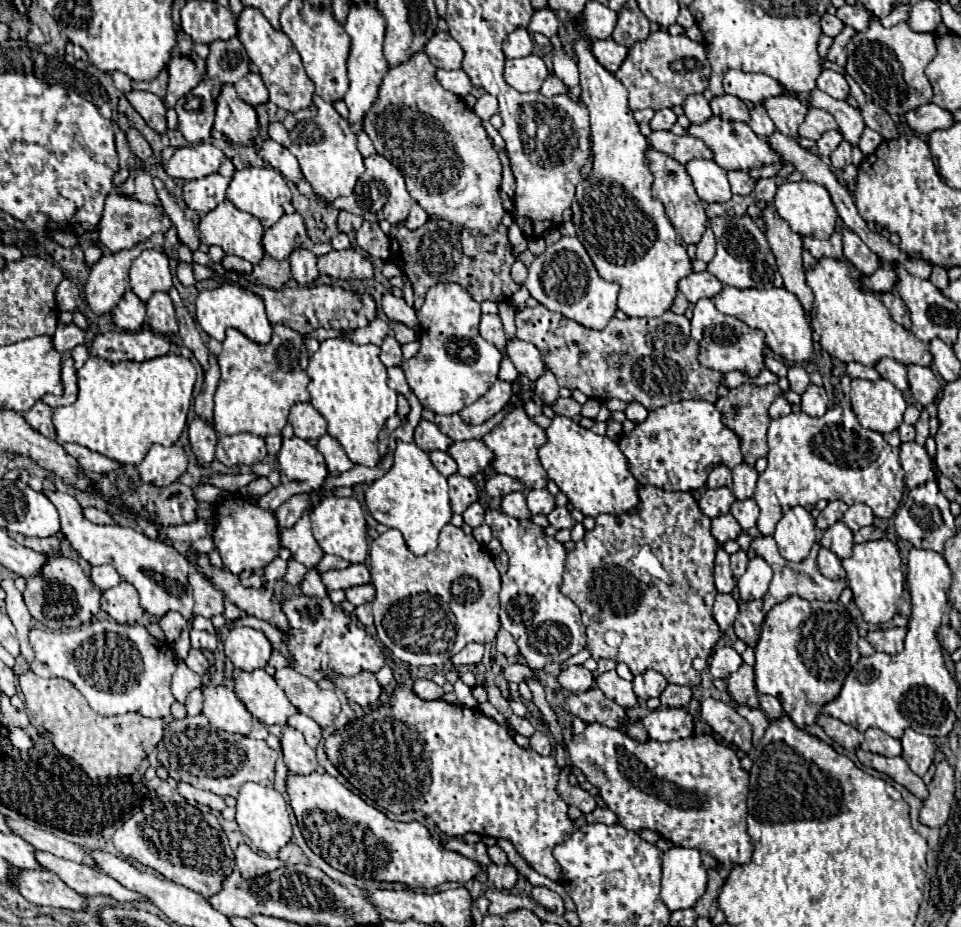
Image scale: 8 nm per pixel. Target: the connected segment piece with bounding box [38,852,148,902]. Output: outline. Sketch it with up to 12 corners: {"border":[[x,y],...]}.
{"border":[[38,852],[38,862],[84,896],[148,900],[100,870]]}

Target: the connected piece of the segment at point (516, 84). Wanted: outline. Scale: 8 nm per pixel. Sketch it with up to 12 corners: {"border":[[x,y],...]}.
{"border":[[536,54],[506,60],[504,78],[518,92],[540,90],[548,70]]}

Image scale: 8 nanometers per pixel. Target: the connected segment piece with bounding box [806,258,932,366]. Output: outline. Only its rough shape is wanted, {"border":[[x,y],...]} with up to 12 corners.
{"border":[[848,264],[806,270],[810,324],[840,362],[892,358],[932,354],[896,324]]}

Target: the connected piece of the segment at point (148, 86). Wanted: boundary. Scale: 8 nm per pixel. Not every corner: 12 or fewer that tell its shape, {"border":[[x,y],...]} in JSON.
{"border":[[168,72],[150,82],[134,82],[134,90],[152,92],[164,100]]}

